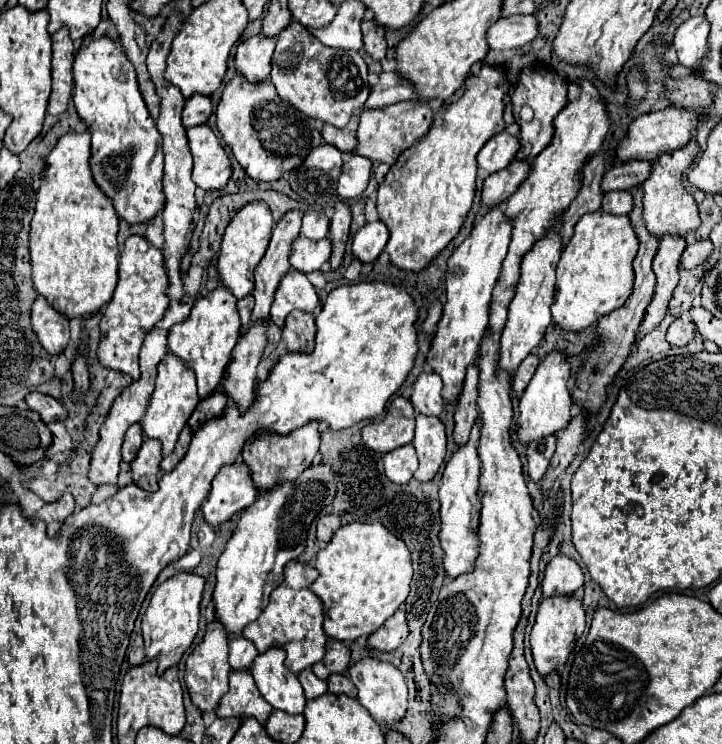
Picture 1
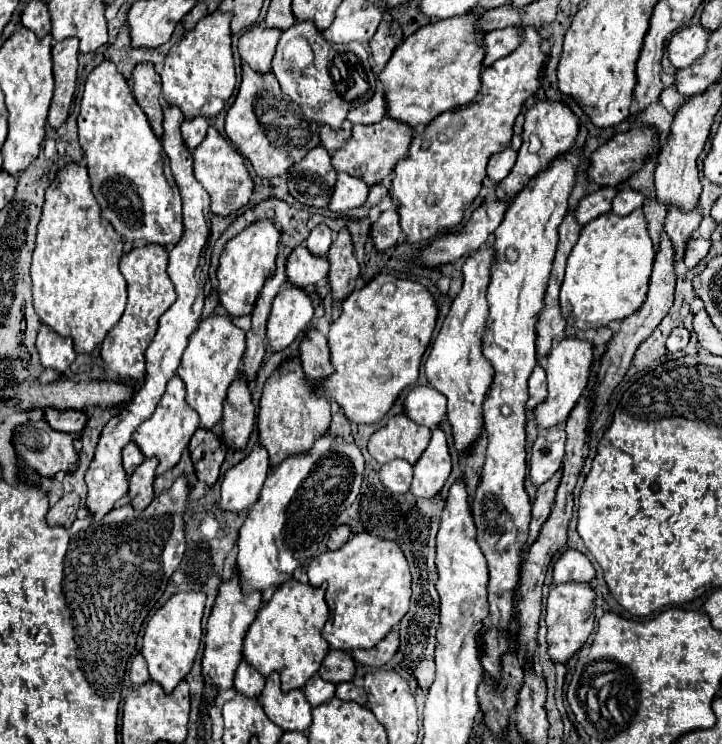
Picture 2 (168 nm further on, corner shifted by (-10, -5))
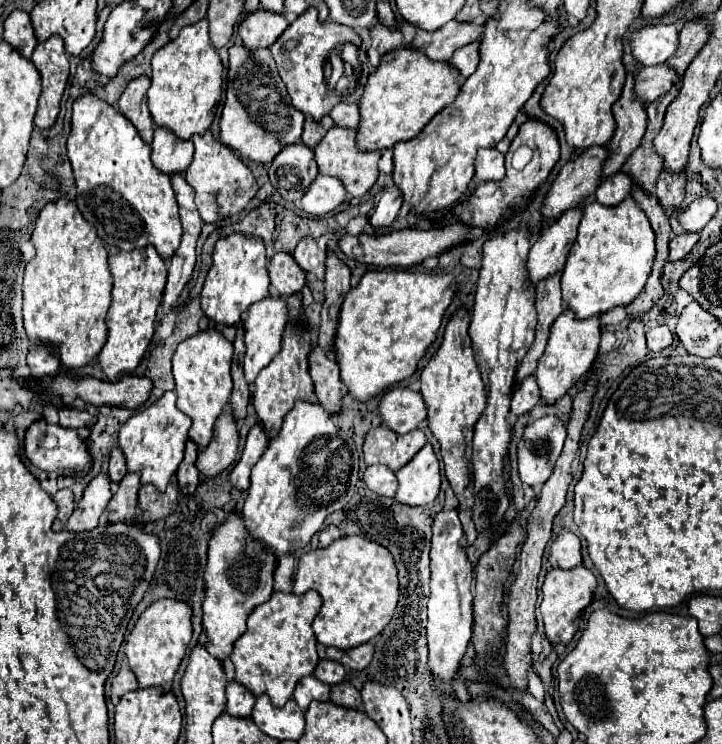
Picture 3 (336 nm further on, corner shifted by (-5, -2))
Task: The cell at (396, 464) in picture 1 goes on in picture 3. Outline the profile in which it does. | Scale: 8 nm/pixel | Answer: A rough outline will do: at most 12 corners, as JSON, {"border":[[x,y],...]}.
{"border":[[386,465],[366,467],[364,481],[378,495],[394,497],[398,479]]}

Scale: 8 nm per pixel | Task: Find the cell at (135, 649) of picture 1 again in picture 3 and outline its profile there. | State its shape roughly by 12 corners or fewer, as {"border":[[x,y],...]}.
{"border":[[122,665],[112,681],[112,697],[138,689],[138,679]]}

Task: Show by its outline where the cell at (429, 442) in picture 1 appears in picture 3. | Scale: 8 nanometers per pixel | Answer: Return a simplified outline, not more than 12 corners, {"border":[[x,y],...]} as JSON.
{"border":[[430,443],[396,471],[396,501],[428,505],[440,491]]}

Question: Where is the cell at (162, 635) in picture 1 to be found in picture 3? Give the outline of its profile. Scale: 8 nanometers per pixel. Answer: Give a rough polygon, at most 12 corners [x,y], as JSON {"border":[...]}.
{"border":[[152,603],[126,659],[140,687],[172,689],[192,639],[192,607]]}

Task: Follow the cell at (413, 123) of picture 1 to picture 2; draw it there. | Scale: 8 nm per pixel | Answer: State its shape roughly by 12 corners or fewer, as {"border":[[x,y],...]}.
{"border":[[389,116],[355,124],[331,166],[375,186],[407,156],[413,130]]}

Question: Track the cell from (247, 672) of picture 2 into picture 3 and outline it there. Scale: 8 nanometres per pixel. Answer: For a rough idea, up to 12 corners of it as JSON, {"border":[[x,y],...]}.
{"border":[[238,681],[226,687],[226,711],[250,717],[256,695]]}

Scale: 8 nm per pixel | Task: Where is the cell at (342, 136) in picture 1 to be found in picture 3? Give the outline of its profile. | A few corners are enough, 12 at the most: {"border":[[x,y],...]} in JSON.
{"border":[[330,115],[314,121],[306,117],[302,143],[314,149],[328,129],[334,127]]}

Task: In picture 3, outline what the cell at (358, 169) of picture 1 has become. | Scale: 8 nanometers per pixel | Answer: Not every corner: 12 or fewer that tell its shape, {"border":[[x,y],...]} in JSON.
{"border":[[318,175],[302,197],[310,215],[328,215],[348,197],[340,179]]}

